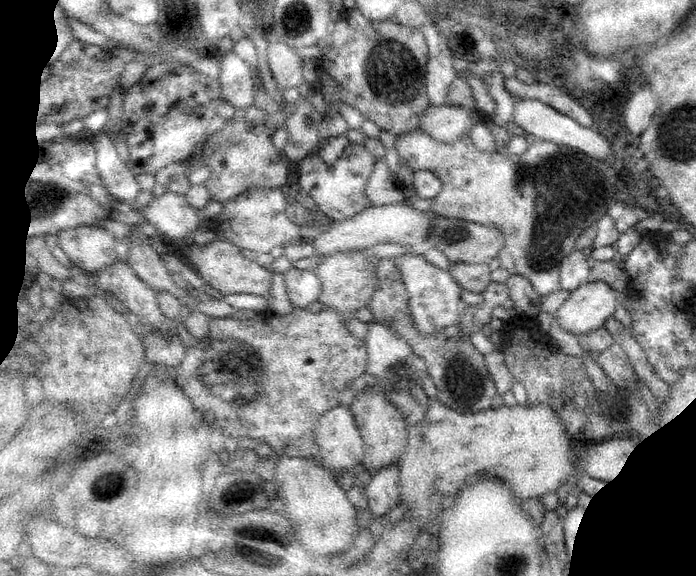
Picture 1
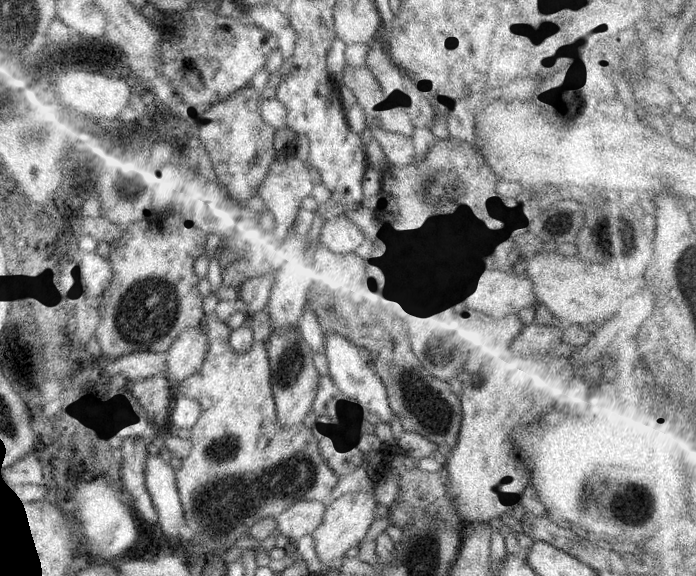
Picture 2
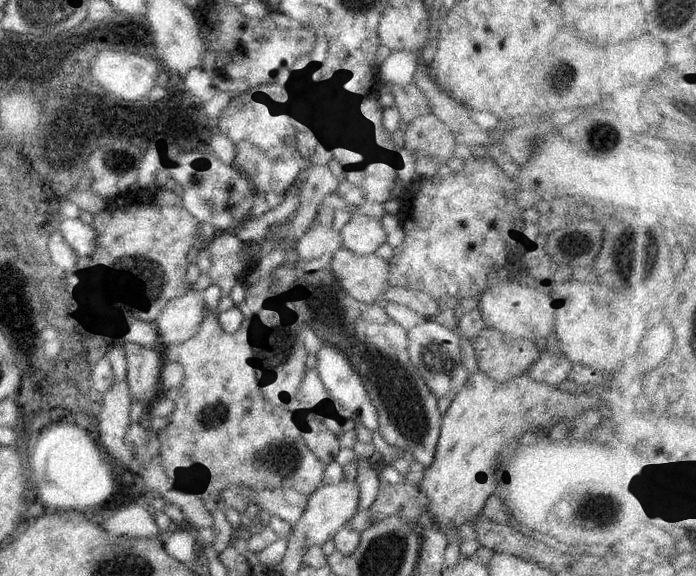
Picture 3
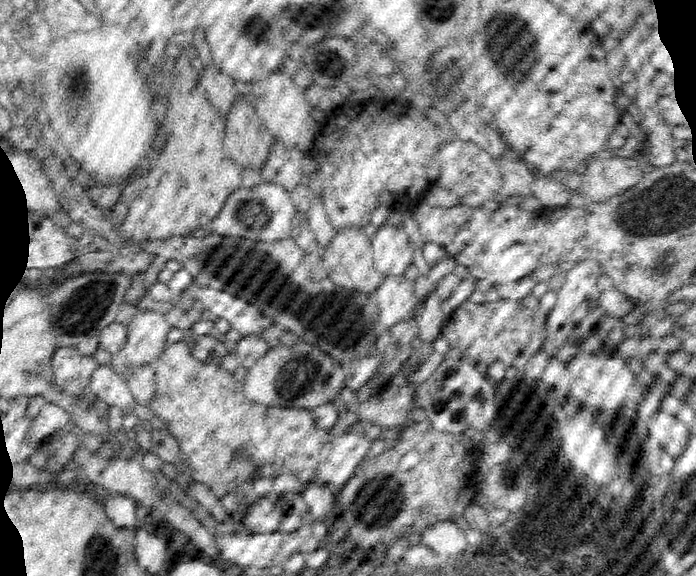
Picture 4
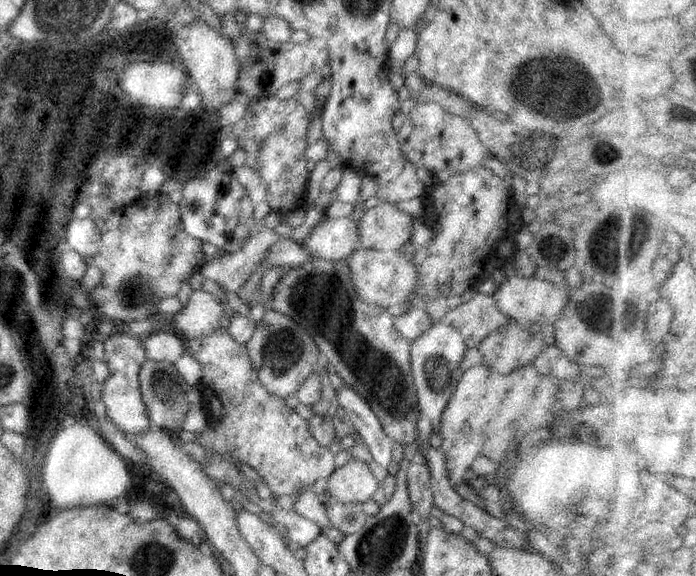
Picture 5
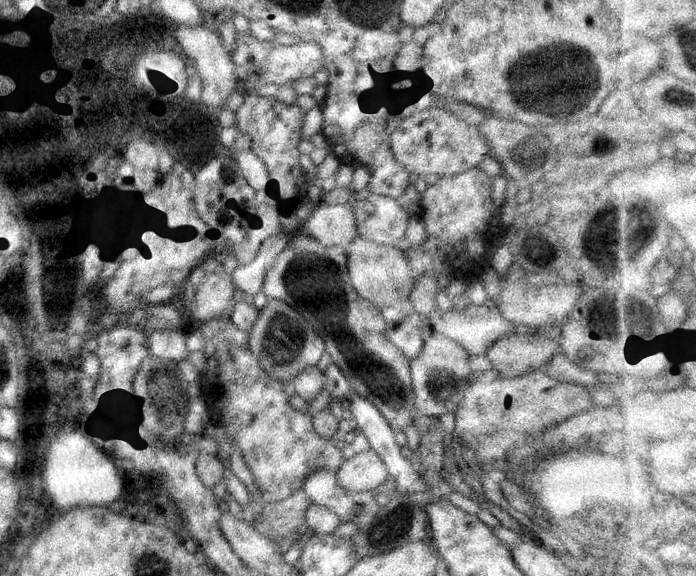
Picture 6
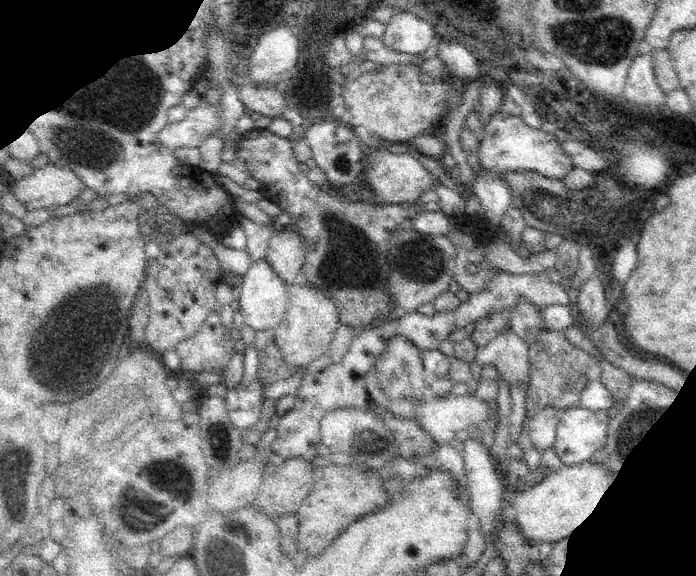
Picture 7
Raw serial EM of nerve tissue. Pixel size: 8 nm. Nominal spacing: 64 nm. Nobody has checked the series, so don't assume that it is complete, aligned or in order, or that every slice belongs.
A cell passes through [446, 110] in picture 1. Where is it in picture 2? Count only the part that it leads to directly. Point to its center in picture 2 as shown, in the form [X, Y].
[185, 358]

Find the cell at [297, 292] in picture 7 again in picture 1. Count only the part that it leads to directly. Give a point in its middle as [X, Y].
[348, 275]

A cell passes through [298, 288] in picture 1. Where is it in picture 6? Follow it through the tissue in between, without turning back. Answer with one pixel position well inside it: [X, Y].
[384, 221]

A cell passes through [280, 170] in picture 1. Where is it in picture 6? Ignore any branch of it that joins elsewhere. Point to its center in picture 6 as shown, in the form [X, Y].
[274, 133]

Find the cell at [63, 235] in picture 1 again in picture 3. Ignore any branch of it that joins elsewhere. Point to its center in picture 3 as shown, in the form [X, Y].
[406, 26]

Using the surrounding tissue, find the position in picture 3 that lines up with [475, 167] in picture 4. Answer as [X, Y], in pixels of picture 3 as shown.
[437, 136]

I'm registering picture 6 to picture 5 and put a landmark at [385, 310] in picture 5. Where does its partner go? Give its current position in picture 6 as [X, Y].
[376, 310]

